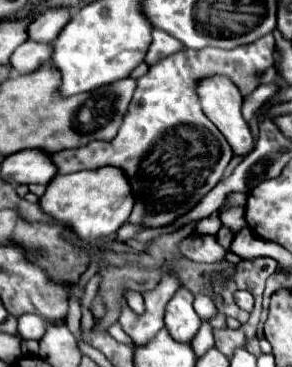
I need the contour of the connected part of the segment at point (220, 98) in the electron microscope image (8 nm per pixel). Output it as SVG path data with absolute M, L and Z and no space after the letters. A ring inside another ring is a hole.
M205 76L197 82L201 110L217 124L237 156L245 156L253 148L253 136L241 116L243 96L227 76Z

